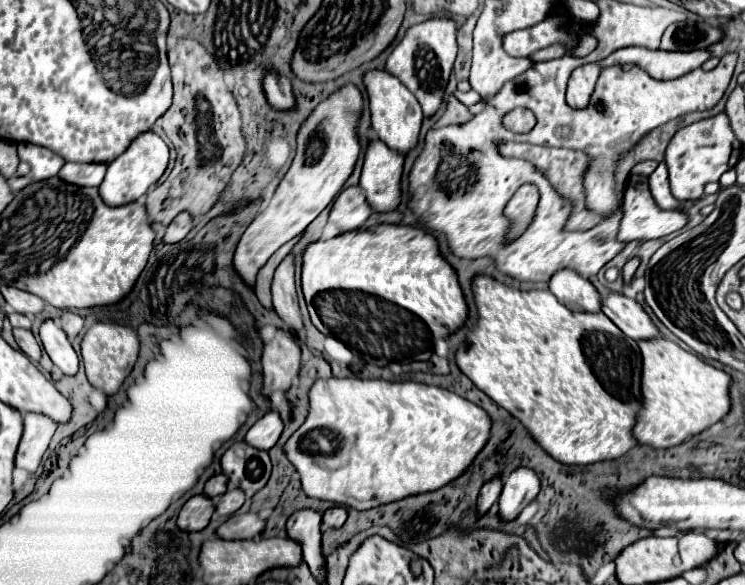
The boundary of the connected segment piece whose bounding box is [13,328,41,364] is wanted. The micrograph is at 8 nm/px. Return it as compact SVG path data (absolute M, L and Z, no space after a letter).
M13 328L13 336L15 336L19 348L31 358L33 364L37 364L39 358L41 358L41 346L37 344L35 336L29 330L23 330L23 328Z

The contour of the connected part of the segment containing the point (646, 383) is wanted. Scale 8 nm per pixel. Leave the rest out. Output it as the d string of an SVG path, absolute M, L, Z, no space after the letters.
M665 338L639 340L641 352L641 410L635 416L633 436L651 448L671 448L687 436L695 436L719 422L729 412L729 376L705 364L693 352L679 348Z

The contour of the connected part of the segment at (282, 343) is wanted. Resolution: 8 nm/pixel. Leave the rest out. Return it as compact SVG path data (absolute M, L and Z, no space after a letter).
M277 330L275 338L265 344L261 366L263 366L263 396L271 396L277 390L287 392L301 368L301 348L291 332Z

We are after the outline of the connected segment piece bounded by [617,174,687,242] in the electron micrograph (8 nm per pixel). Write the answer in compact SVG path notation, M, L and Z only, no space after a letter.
M631 174L627 178L625 190L623 190L623 218L621 218L621 226L619 226L619 234L617 240L621 242L629 242L629 240L651 240L651 238L661 238L667 236L671 232L677 232L685 226L687 222L687 214L685 212L675 212L675 210L663 210L655 204L655 200L651 198L649 186L647 186L647 178L645 176L635 176Z

